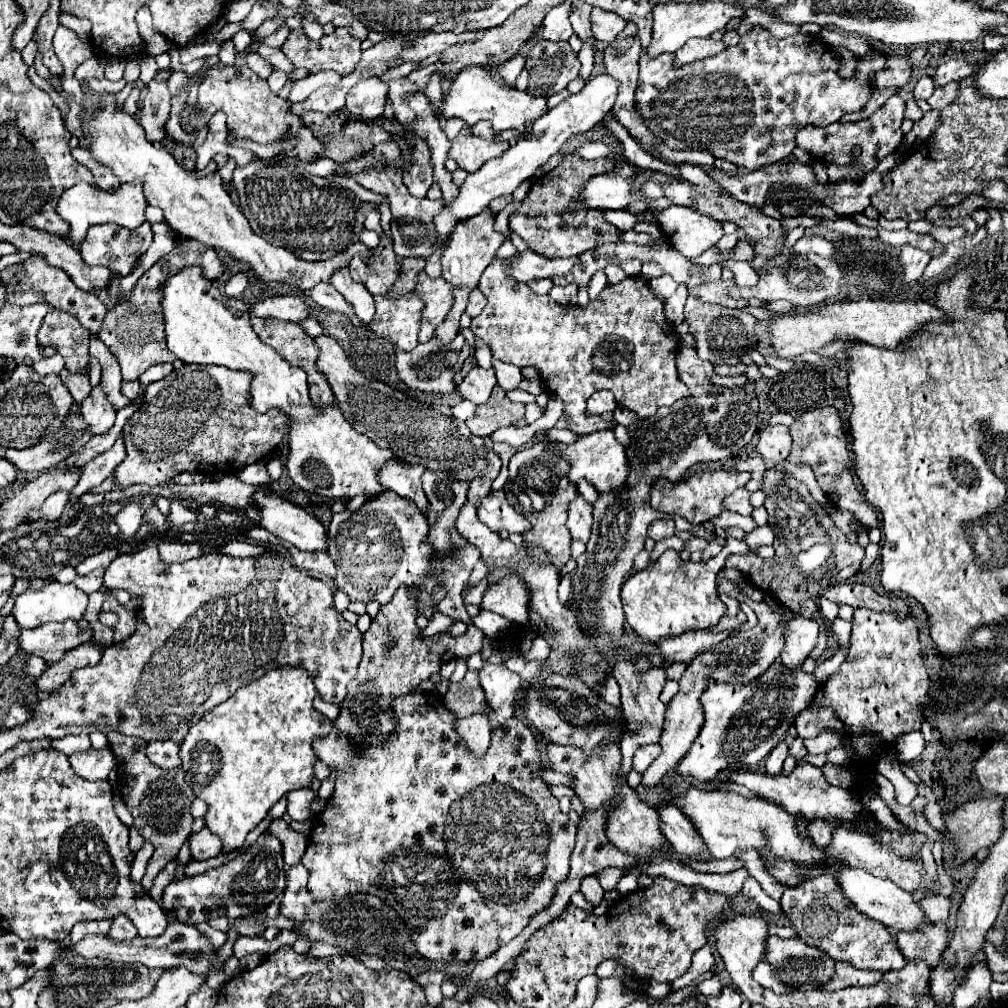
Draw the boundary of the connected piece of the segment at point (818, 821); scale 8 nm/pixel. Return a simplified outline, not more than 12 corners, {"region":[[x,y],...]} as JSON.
{"region":[[830,818],[808,822],[808,836],[824,850],[842,822]]}

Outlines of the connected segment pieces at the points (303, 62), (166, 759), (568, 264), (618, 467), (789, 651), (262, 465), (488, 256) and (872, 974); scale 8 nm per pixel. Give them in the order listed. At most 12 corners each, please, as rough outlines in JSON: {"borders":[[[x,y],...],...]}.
{"borders":[[[348,28],[320,40],[290,32],[282,52],[296,68],[342,76],[360,62]],[[172,740],[148,742],[146,754],[164,768],[180,766],[178,744]],[[532,250],[512,258],[512,278],[564,276],[576,258],[544,258]],[[612,430],[554,448],[570,460],[568,480],[598,494],[620,492],[628,478],[626,446]],[[800,616],[786,630],[782,664],[798,668],[818,642],[818,624]],[[264,460],[242,468],[236,476],[248,484],[272,482]],[[494,212],[460,222],[442,254],[442,278],[456,302],[436,328],[448,344],[458,334],[468,294],[506,236]],[[836,962],[826,990],[872,986],[880,982],[878,970],[860,970],[850,962]]]}

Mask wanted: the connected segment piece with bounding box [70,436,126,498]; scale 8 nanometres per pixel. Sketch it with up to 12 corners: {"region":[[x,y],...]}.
{"region":[[120,436],[110,450],[82,468],[70,494],[80,498],[102,484],[124,458]]}

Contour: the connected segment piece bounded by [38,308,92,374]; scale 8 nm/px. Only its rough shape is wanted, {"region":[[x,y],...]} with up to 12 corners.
{"region":[[52,308],[38,344],[54,346],[70,374],[88,364],[90,336],[76,318]]}

